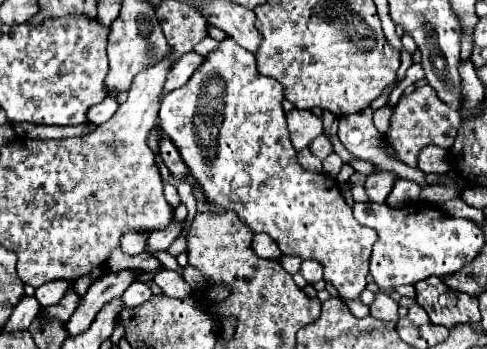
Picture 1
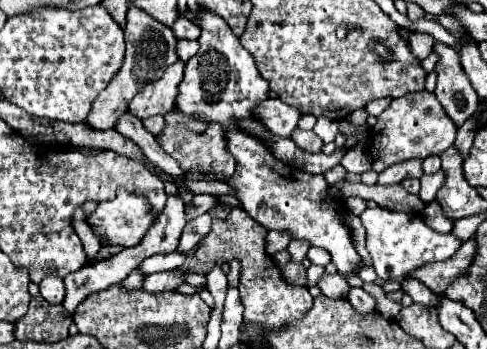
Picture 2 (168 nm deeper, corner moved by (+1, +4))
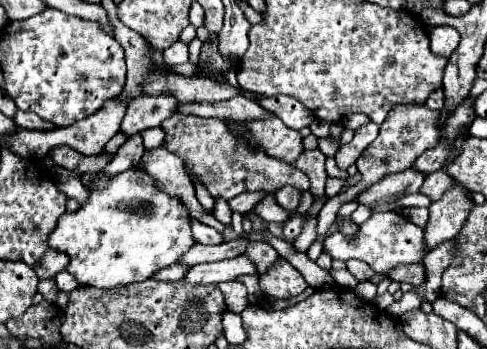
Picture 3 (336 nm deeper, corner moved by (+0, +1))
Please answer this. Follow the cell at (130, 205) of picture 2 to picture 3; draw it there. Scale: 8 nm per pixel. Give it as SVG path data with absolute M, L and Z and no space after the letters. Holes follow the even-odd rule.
M130 168L122 174L116 174L106 190L92 190L90 202L72 214L62 214L58 226L50 234L50 246L70 254L68 272L76 276L78 284L104 290L148 280L156 270L174 264L178 254L190 248L190 242L194 242L194 238L190 234L188 210L180 204L178 198L160 192L152 178L140 168Z

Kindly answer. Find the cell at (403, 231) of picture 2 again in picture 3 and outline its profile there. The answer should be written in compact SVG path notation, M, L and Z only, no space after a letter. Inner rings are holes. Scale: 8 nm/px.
M392 210L388 212L376 212L372 214L358 230L358 236L354 240L347 239L343 234L335 233L324 240L322 250L332 258L346 262L350 259L364 260L374 272L386 274L388 270L396 268L398 264L414 264L422 262L426 258L426 244L424 244L424 230L414 226L408 218L402 214L396 214Z

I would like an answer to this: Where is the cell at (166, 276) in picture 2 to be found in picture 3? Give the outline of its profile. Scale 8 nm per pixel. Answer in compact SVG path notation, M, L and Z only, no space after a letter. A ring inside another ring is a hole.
M244 254L240 258L232 258L232 260L220 260L220 262L212 262L212 264L196 264L186 272L184 282L216 284L216 282L234 280L236 276L242 276L242 274L256 274L256 266Z

